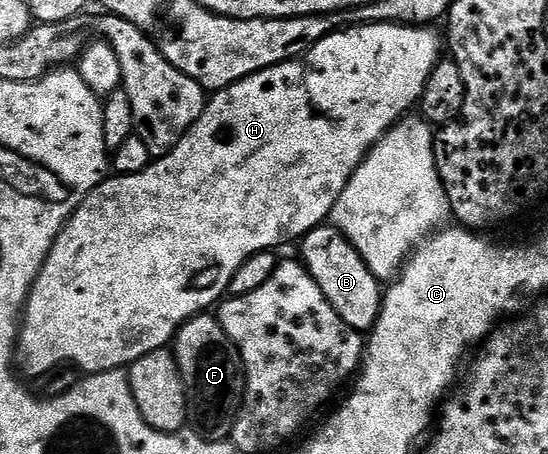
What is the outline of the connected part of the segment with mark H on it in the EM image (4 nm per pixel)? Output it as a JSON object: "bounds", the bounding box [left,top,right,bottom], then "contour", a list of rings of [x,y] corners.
{"bounds":[16,24,444,376],"contour":[[[359,24],[335,30],[316,42],[316,46],[312,46],[312,50],[298,60],[265,68],[213,93],[207,99],[206,109],[200,118],[196,118],[178,145],[168,155],[157,157],[140,174],[114,174],[93,188],[67,220],[62,233],[54,239],[44,266],[30,287],[16,345],[16,360],[20,368],[22,364],[21,371],[26,371],[30,376],[42,376],[61,364],[75,364],[76,367],[83,368],[83,373],[86,374],[125,369],[140,358],[166,348],[178,335],[178,329],[183,324],[194,316],[203,315],[210,307],[213,309],[227,295],[232,274],[236,274],[236,270],[240,270],[240,266],[244,266],[252,254],[281,249],[281,244],[301,241],[313,228],[325,225],[330,220],[330,211],[336,206],[340,194],[344,194],[344,186],[348,186],[352,174],[374,147],[374,143],[403,119],[413,104],[415,107],[421,101],[432,70],[444,52],[443,37],[438,37],[434,31],[430,26],[412,24]]]}

